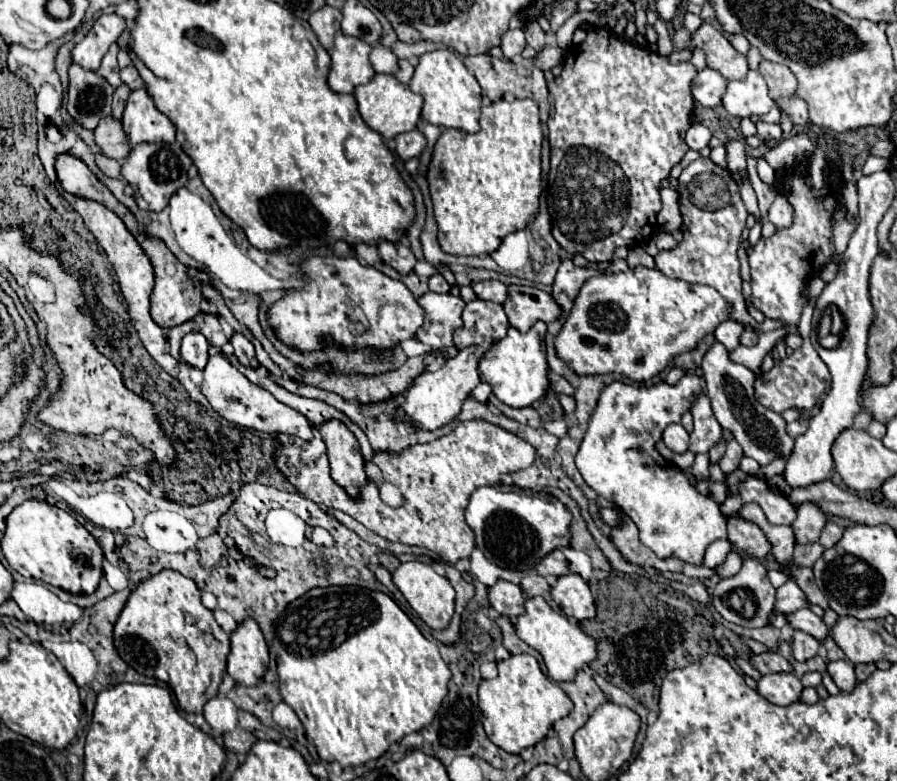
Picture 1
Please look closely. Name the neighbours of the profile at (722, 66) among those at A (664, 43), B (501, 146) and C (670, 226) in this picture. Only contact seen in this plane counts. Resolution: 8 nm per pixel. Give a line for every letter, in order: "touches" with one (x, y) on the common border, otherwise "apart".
A: touches (671, 42)
B: apart
C: apart

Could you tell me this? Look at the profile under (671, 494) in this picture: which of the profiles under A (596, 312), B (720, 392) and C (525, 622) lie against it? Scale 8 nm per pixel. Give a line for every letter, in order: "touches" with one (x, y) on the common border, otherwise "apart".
A: touches (631, 380)
B: touches (702, 382)
C: apart

